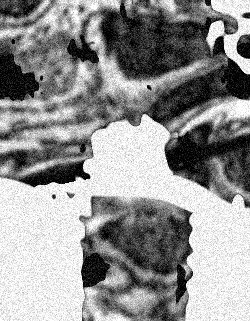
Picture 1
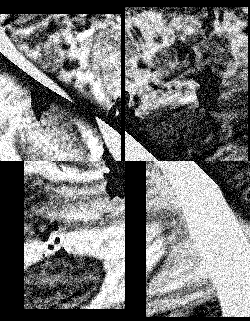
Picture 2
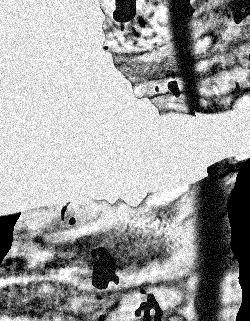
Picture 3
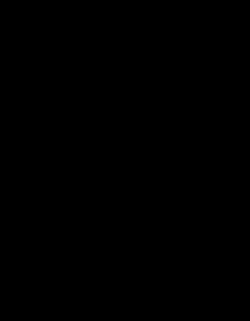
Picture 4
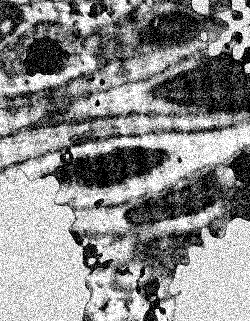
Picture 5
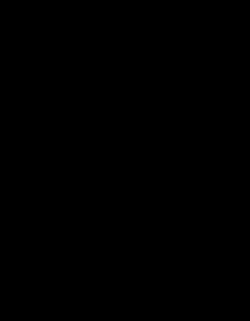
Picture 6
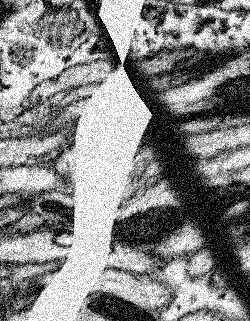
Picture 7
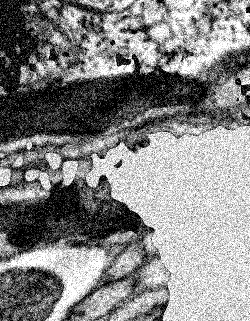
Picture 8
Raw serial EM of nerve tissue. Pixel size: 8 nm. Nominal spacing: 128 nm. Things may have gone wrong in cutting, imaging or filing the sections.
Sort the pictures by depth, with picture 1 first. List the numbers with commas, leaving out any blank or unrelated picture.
1, 5, 7, 3, 8, 2

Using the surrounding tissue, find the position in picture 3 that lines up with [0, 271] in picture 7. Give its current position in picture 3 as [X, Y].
[25, 295]

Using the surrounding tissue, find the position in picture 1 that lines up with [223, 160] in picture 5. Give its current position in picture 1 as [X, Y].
[220, 131]

